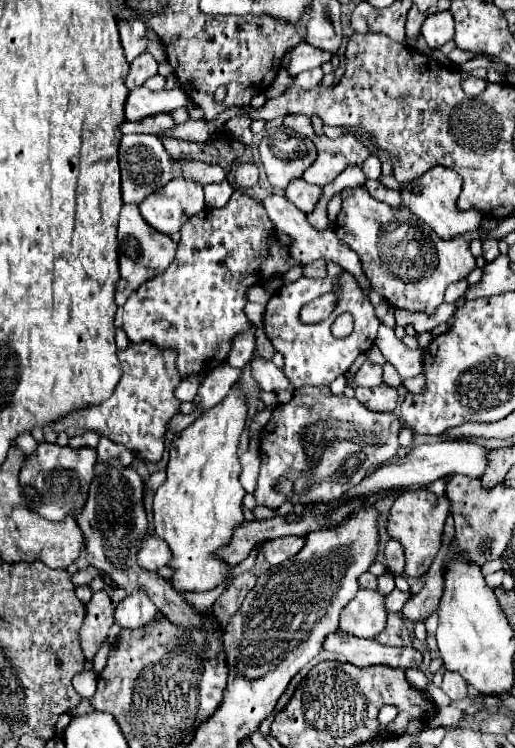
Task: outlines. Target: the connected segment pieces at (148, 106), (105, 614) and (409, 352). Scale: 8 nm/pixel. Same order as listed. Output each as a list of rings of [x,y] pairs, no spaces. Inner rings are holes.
[[[137,87],[129,91],[127,101],[125,101],[125,117],[129,121],[139,121],[147,115],[155,113],[169,113],[171,109],[183,107],[189,103],[189,97],[185,95],[183,89],[173,89],[173,91],[149,91],[147,87]]]
[[[115,587],[111,591],[97,591],[97,593],[93,593],[91,601],[85,605],[87,613],[85,613],[85,621],[79,629],[79,639],[81,639],[81,649],[83,649],[85,659],[91,661],[95,651],[105,641],[107,631],[113,623],[115,607],[125,595],[127,593],[119,587]]]
[[[381,325],[375,345],[381,349],[383,357],[397,369],[401,381],[413,379],[423,371],[423,353],[417,349],[407,349],[393,333],[391,327]]]

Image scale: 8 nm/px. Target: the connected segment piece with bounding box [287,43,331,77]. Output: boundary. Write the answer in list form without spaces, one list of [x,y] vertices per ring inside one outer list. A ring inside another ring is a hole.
[[[307,43],[295,45],[293,49],[289,49],[289,53],[291,53],[291,65],[289,65],[287,71],[289,71],[291,77],[299,75],[305,69],[319,67],[321,63],[325,63],[325,61],[331,59],[331,55],[327,55],[327,51],[319,51],[315,47],[307,45]]]

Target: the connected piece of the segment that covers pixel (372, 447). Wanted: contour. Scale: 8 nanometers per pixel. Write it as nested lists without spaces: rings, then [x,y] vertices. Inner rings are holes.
[[[301,387],[295,391],[295,399],[291,399],[291,403],[285,403],[285,405],[277,405],[273,409],[273,415],[269,419],[269,423],[263,427],[263,439],[261,439],[261,471],[259,471],[259,481],[257,481],[257,489],[255,489],[255,501],[257,505],[265,505],[269,509],[277,509],[281,507],[283,503],[293,503],[293,505],[305,505],[309,503],[311,499],[325,499],[325,501],[333,501],[337,497],[341,497],[343,493],[347,493],[351,487],[355,487],[355,483],[361,483],[363,477],[367,477],[371,471],[375,471],[375,467],[381,467],[383,463],[387,463],[389,459],[395,457],[397,449],[399,449],[399,441],[397,441],[397,435],[399,435],[399,429],[401,429],[401,423],[399,419],[393,415],[393,413],[375,413],[371,409],[367,409],[359,399],[349,399],[345,395],[333,395],[329,391],[329,387]],[[337,471],[341,471],[341,481],[335,477]]]

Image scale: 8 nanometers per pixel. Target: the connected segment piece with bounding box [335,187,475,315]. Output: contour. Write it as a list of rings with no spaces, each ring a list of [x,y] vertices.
[[[367,187],[343,189],[341,199],[343,207],[335,221],[335,233],[357,251],[371,287],[387,299],[391,307],[435,315],[449,283],[467,277],[475,267],[475,257],[469,251],[473,233],[457,235],[449,241],[439,239],[431,227],[409,211],[409,207],[389,207],[373,199]]]

